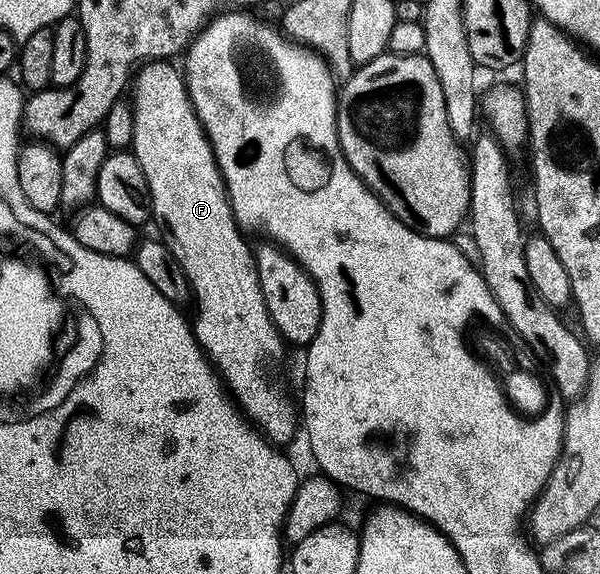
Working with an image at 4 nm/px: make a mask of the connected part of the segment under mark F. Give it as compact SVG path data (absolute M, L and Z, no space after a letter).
M150 61L136 72L135 78L131 83L131 91L133 87L133 99L131 98L131 110L133 113L133 142L131 150L133 156L139 161L139 165L143 169L143 177L147 177L147 185L151 193L151 201L153 202L153 215L161 218L161 231L163 242L169 251L175 257L175 261L183 269L186 279L189 280L189 290L191 292L192 302L197 302L197 316L192 316L191 326L193 328L193 336L197 338L197 343L205 353L205 358L213 364L218 375L221 376L222 384L227 388L228 394L235 400L236 406L242 415L253 424L256 430L260 431L270 443L274 445L285 445L293 434L299 431L299 411L289 400L289 395L269 376L269 370L280 361L285 355L287 344L282 339L281 334L277 331L277 326L271 321L269 310L265 304L263 297L263 289L259 285L259 277L257 276L257 260L255 251L252 246L245 244L246 236L243 234L242 228L237 226L237 218L233 216L233 210L229 204L229 195L225 192L225 182L221 176L219 165L213 156L213 147L209 144L209 138L205 136L205 130L201 128L201 122L197 120L197 115L193 112L193 103L189 99L189 91L185 88L185 76L180 70L177 71L172 67L169 61Z

